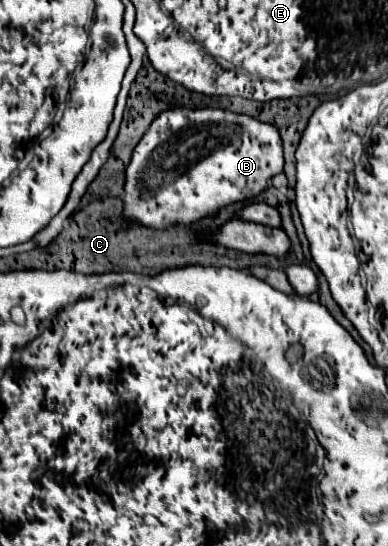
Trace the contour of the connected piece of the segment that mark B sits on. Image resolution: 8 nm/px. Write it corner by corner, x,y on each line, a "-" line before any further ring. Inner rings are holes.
172,109
164,111
150,125
136,145
126,169
124,217
136,219
154,229
166,229
172,223
190,225
200,217
218,211
224,205
250,199
268,187
272,175
282,173
282,139
274,125
248,115
236,115
220,109

